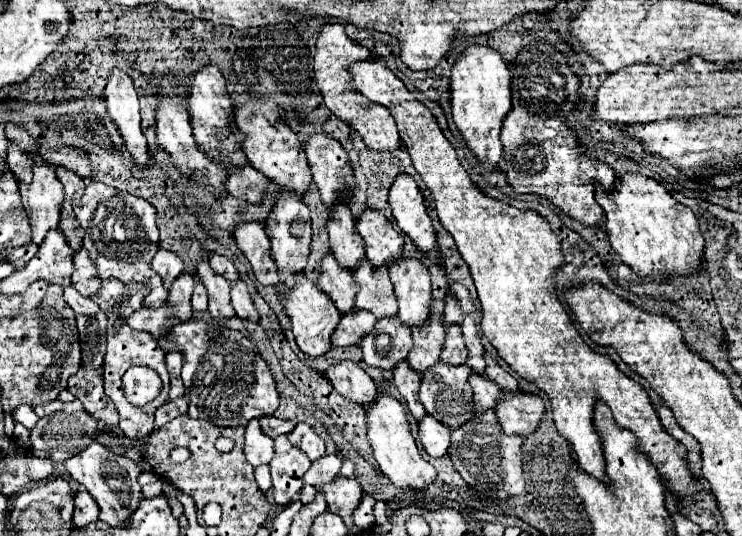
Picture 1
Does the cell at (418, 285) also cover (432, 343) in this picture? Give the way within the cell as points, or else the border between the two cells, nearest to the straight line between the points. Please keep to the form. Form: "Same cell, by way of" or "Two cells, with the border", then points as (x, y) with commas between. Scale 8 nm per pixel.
Two cells, with the border (411, 329), (414, 329), (415, 327), (421, 328), (426, 323), (427, 319), (431, 316), (431, 303), (433, 299)

